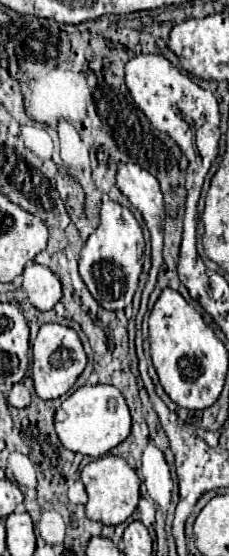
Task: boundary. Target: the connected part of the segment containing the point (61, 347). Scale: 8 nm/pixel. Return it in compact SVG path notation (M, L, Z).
M46 323L40 327L38 337L32 345L32 379L34 389L40 399L58 399L64 393L70 391L70 387L76 383L78 375L86 367L86 353L82 349L82 341L78 333L60 323Z

